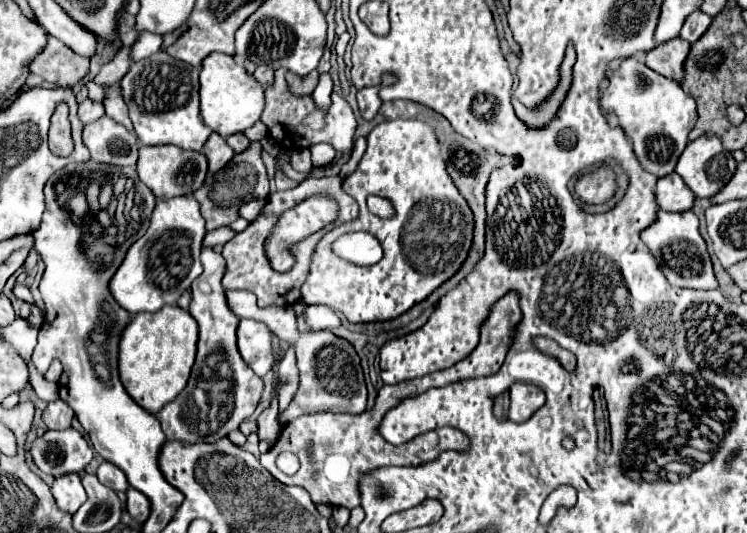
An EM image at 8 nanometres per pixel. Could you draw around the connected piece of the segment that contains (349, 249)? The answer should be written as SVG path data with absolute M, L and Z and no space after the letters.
M363 231L337 237L331 245L331 251L353 265L375 265L383 257L379 241L375 241L375 237Z

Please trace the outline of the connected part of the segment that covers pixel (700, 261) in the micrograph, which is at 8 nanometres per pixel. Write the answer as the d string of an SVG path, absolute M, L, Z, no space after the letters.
M659 209L657 219L647 229L643 229L641 241L649 247L651 255L659 263L659 269L663 271L663 275L667 277L671 285L689 287L689 289L715 289L717 287L705 241L699 235L699 219L695 217L693 211L669 213L669 211Z

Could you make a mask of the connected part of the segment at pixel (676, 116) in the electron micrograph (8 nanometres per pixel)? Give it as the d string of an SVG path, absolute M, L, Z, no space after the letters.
M627 57L609 77L609 85L603 91L599 105L605 113L617 115L619 127L633 143L639 165L645 171L663 177L675 169L675 163L689 141L687 135L697 121L695 101L691 95L683 93L677 81L651 71L635 57Z

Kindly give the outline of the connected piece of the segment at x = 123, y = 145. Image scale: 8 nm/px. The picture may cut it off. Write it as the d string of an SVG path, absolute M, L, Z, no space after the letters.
M107 115L85 125L83 143L87 145L93 161L119 167L137 163L137 139L123 125L115 123Z

